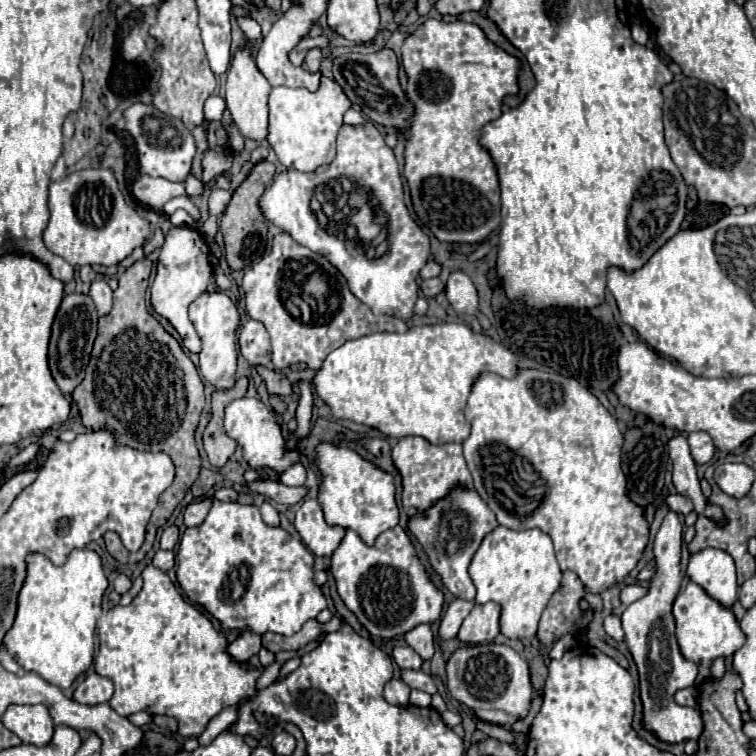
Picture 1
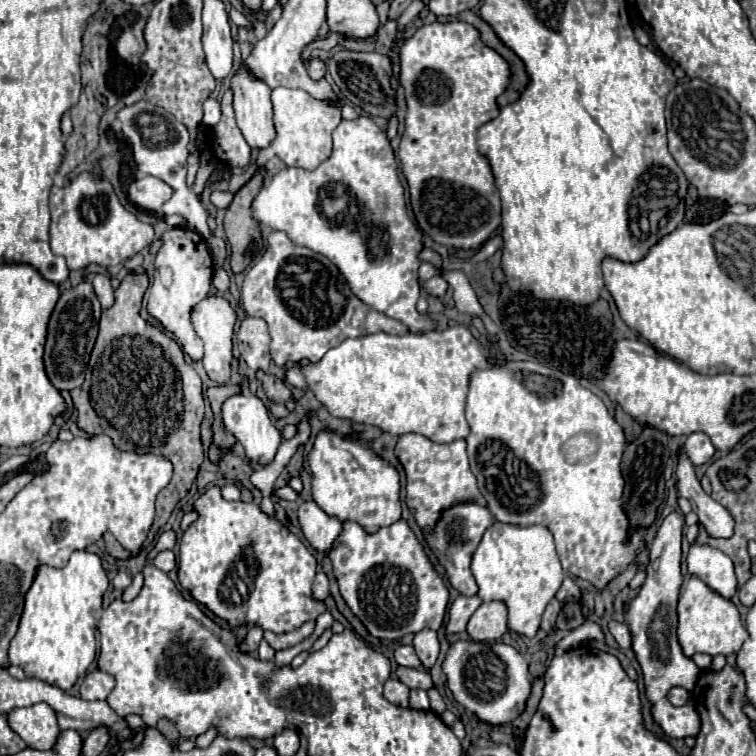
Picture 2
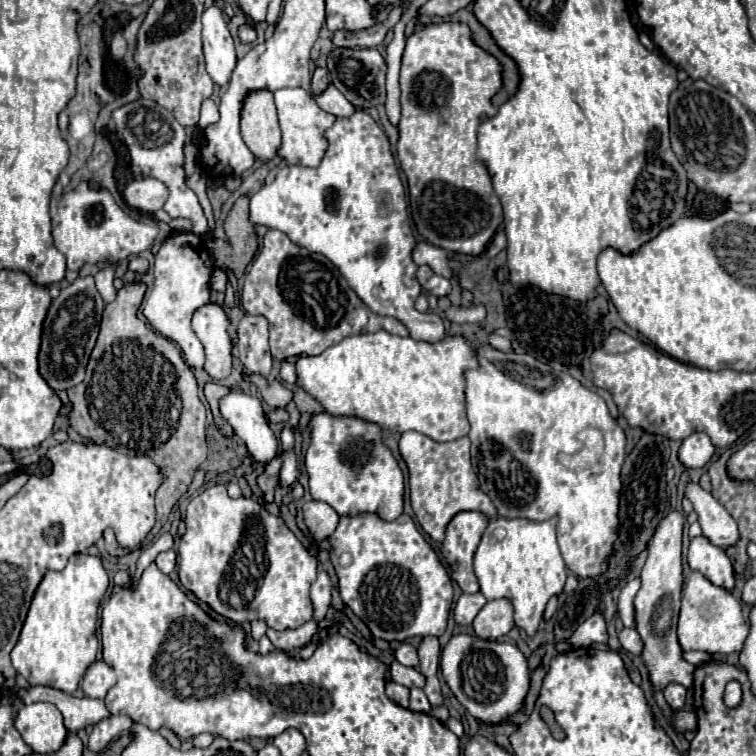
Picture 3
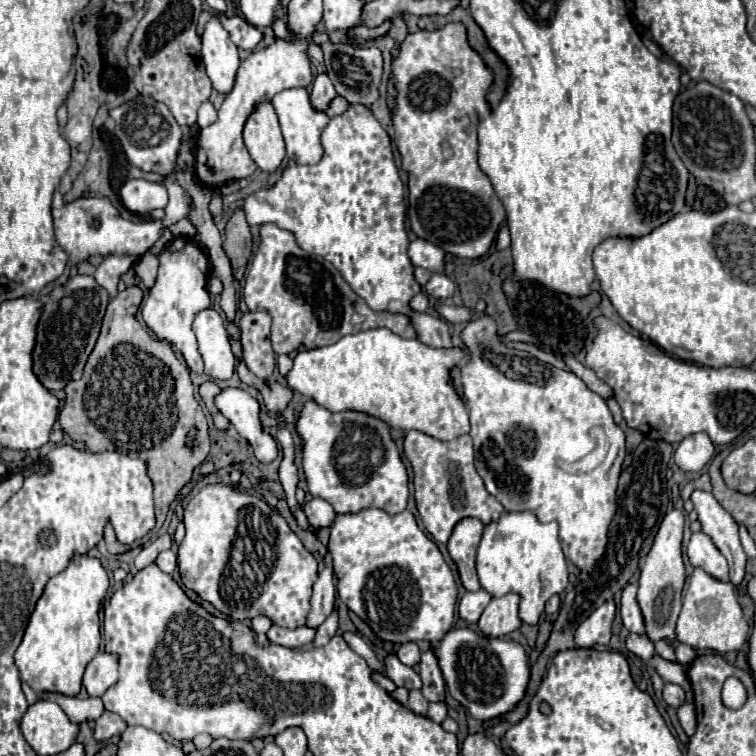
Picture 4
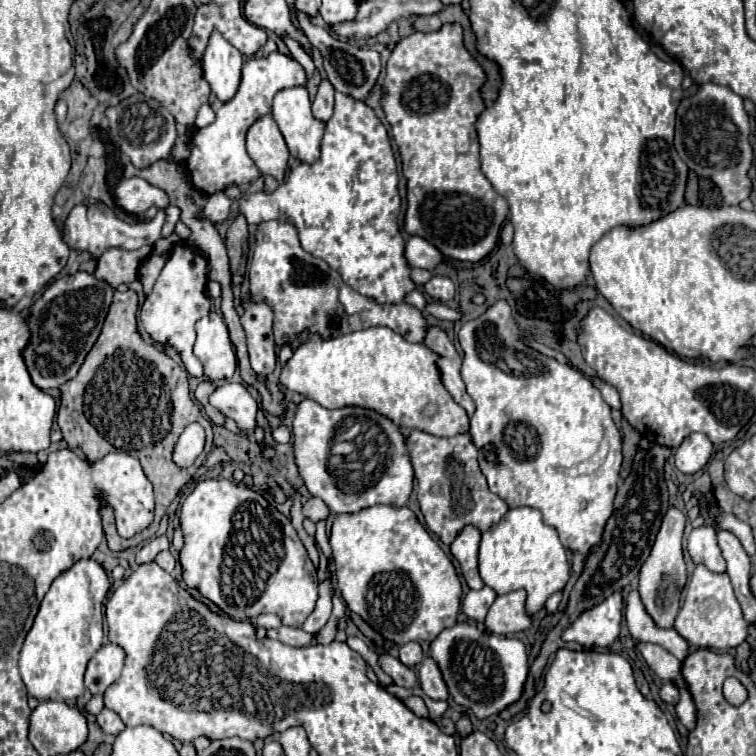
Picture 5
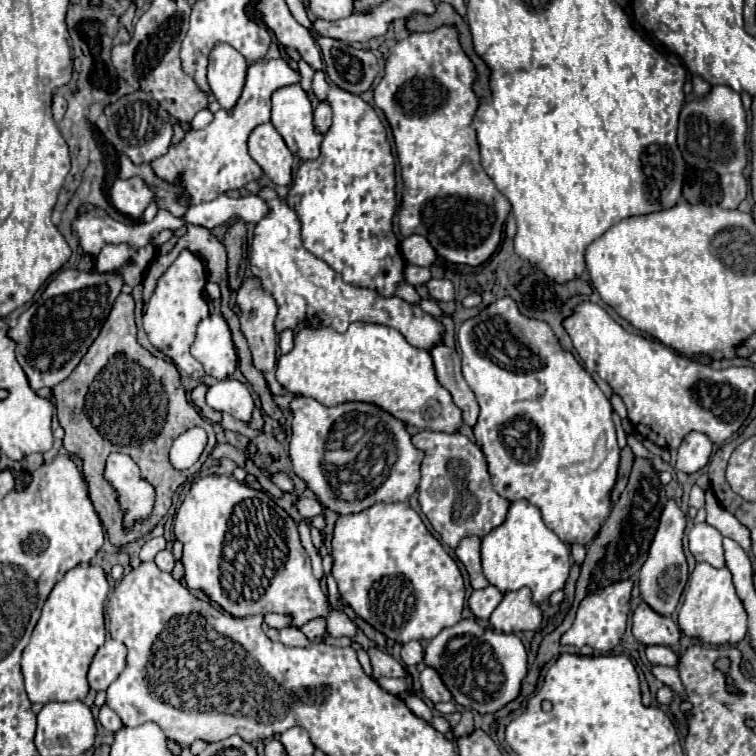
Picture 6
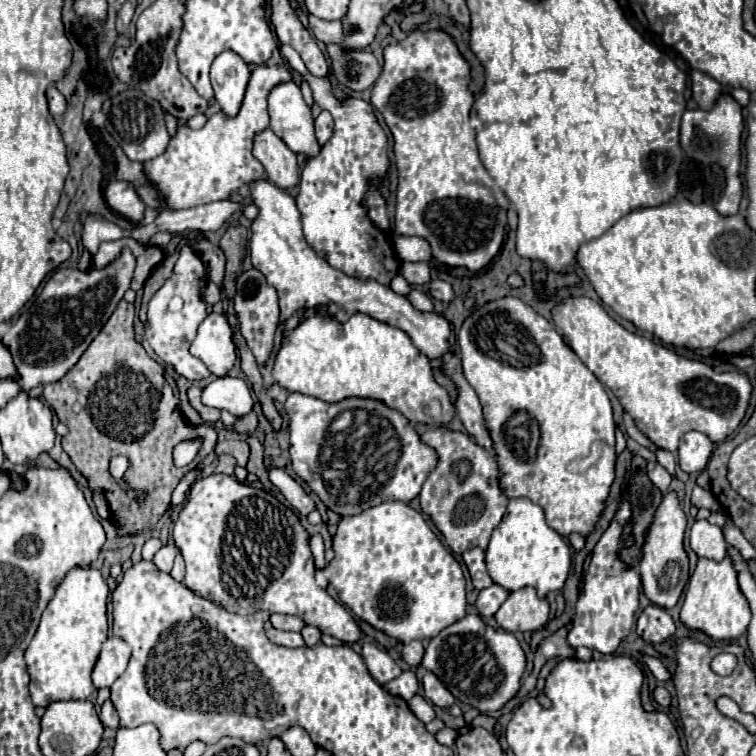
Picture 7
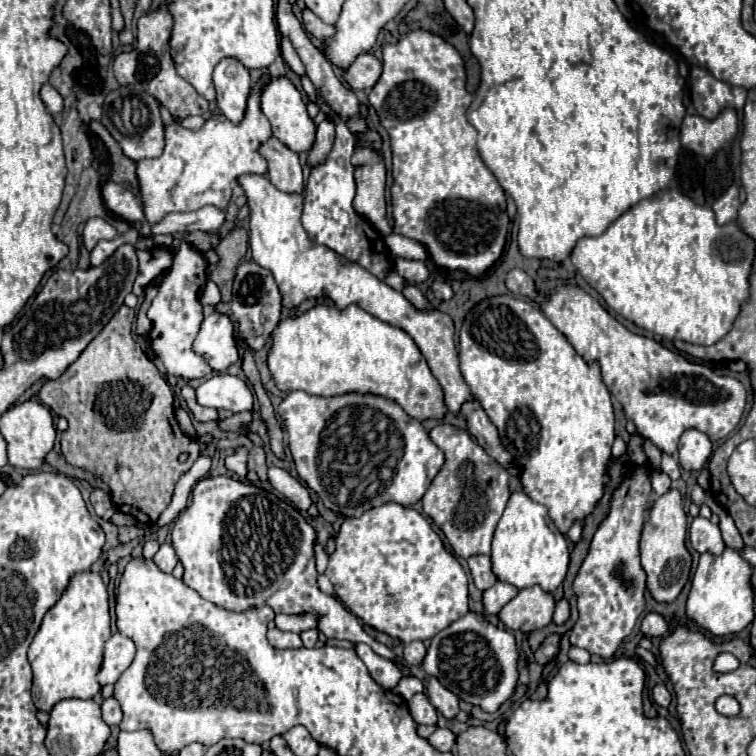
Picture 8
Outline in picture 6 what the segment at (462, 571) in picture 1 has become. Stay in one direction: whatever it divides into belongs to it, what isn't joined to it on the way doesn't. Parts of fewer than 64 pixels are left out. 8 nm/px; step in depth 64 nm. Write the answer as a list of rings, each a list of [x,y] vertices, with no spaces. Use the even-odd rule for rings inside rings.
[[[464,536],[464,540],[460,540],[460,544],[456,546],[456,556],[464,564],[472,588],[476,588],[476,590],[486,588],[488,580],[484,578],[482,566],[480,566],[480,538]]]

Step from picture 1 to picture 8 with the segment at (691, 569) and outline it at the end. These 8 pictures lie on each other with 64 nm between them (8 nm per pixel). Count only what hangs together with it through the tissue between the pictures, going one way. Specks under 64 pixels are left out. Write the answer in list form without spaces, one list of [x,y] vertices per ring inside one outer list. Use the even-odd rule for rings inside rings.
[[[696,516],[690,524],[690,544],[696,552],[712,552],[714,556],[720,556],[726,548],[718,524],[712,524],[702,516]]]

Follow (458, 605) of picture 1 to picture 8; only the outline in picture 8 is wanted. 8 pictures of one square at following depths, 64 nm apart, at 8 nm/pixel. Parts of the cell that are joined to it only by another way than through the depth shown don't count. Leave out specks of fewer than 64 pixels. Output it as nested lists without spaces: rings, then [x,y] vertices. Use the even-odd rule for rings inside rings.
[[[496,582],[492,588],[484,590],[482,594],[482,604],[484,604],[484,614],[498,614],[506,602],[510,602],[516,596],[518,588],[506,584],[506,582]]]

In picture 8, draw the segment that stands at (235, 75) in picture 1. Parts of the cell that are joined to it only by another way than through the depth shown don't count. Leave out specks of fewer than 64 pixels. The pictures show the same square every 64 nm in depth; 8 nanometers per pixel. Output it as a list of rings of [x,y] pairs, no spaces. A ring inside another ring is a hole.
[[[270,136],[264,144],[260,144],[258,152],[268,162],[268,178],[278,190],[290,194],[304,190],[298,154],[284,146],[276,136]]]

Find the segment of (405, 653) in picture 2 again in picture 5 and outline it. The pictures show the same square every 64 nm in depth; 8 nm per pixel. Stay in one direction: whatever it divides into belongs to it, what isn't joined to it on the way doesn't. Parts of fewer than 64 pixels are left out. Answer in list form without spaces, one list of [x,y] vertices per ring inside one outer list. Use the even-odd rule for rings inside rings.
[[[408,642],[408,644],[400,646],[400,662],[402,664],[406,664],[406,666],[412,668],[412,666],[420,664],[422,658],[424,658],[424,652],[422,652],[422,648],[420,648],[418,642]]]

